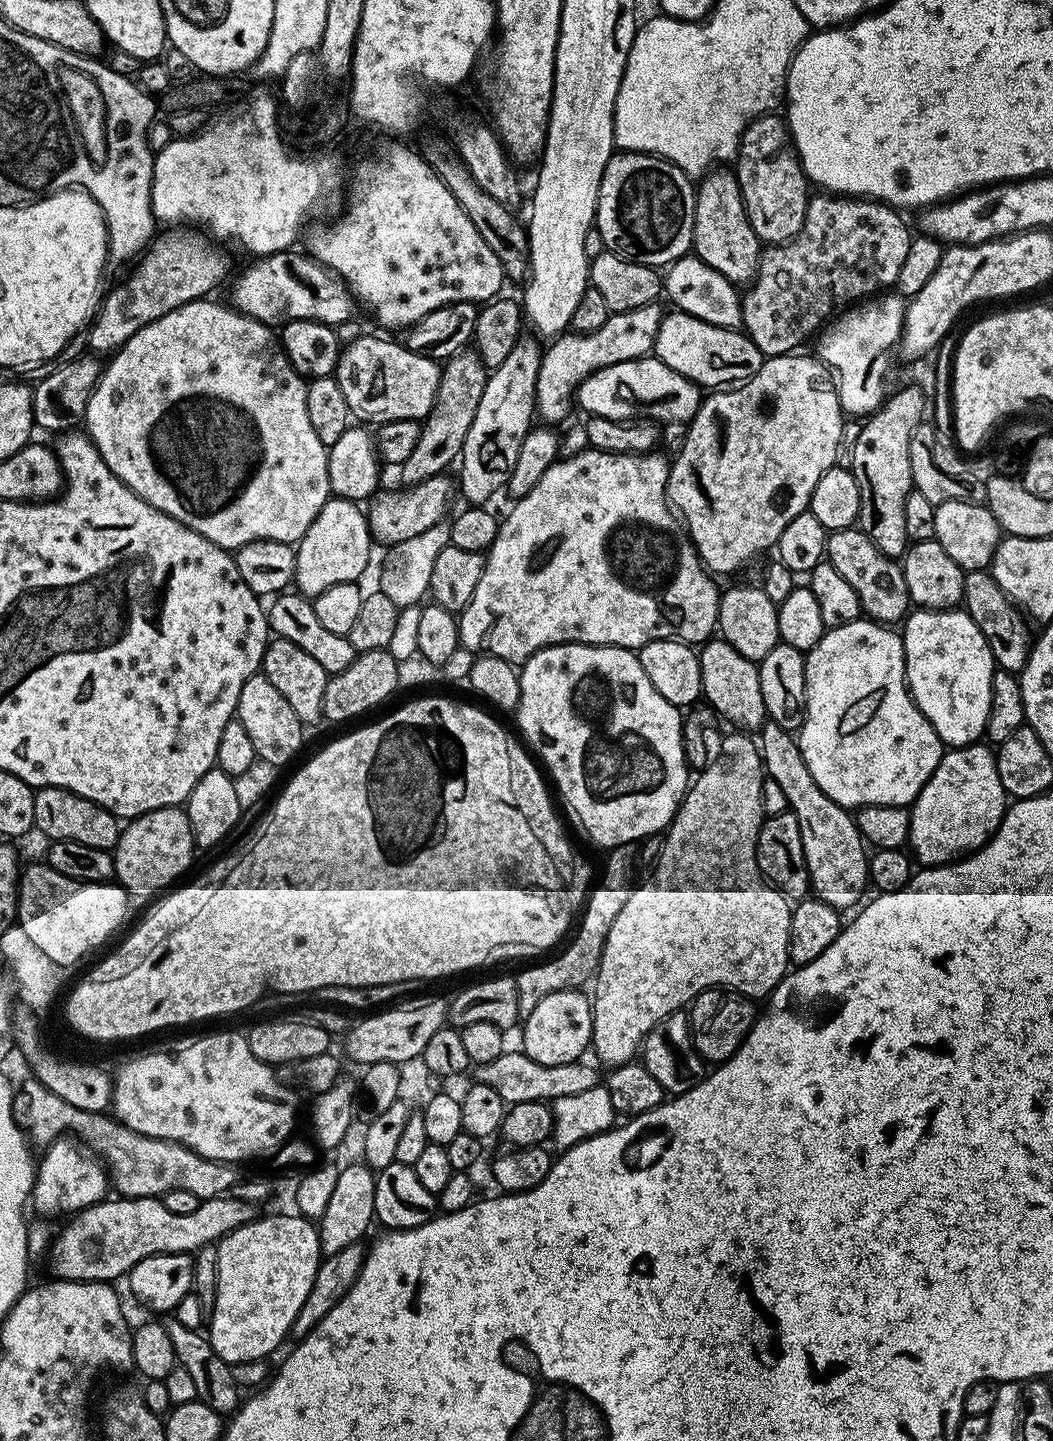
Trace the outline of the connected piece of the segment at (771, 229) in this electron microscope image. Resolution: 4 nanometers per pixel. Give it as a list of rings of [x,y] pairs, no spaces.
[[[765,114],[757,116],[746,126],[740,135],[740,149],[736,151],[734,171],[736,181],[742,190],[742,198],[746,206],[746,214],[750,218],[750,226],[754,234],[765,245],[784,244],[792,240],[802,230],[802,222],[806,218],[806,210],[810,199],[810,181],[804,175],[804,168],[792,147],[792,137],[788,134],[788,126],[783,115]]]

